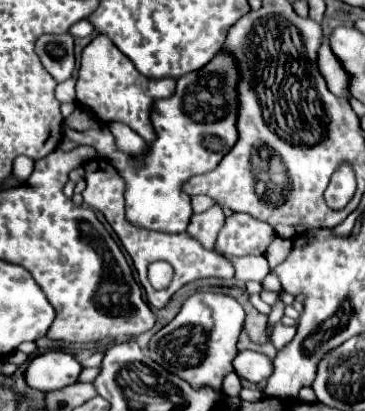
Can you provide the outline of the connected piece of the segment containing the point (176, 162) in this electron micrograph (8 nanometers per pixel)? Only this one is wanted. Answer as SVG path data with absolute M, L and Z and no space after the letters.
M219 51L219 55L215 55L207 67L203 67L203 71L191 71L179 77L175 95L153 105L151 123L157 139L145 157L129 157L117 151L113 135L105 123L95 123L83 133L69 129L67 125L61 131L65 133L65 139L73 143L93 145L99 151L99 157L107 157L109 163L117 167L127 183L125 209L131 223L151 231L183 233L191 217L189 195L181 191L185 177L213 171L239 139L239 81L239 61L231 51Z

